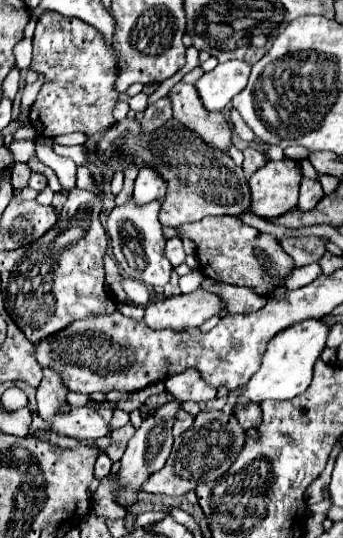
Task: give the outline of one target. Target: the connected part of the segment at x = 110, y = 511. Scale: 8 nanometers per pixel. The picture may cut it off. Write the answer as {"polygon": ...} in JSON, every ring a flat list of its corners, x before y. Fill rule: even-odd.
{"polygon":[[116,474,106,476,100,480,100,486,94,494,94,504,92,504,92,514,102,516,106,520,118,520,116,516,116,504,114,504,114,494,116,494]]}

